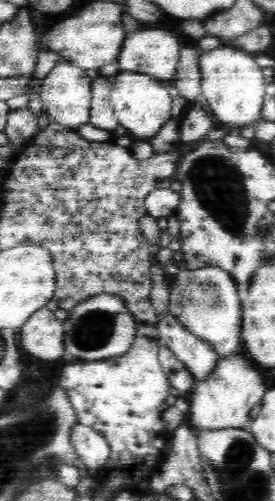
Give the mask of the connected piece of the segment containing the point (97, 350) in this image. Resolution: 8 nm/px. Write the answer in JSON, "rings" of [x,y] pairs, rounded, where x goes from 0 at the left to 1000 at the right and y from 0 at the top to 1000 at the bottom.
{"rings":[[[400,585],[335,589],[255,619],[247,635],[225,641],[236,687],[236,709],[225,713],[244,721],[396,717],[455,705],[484,689],[509,647],[440,591]]]}

